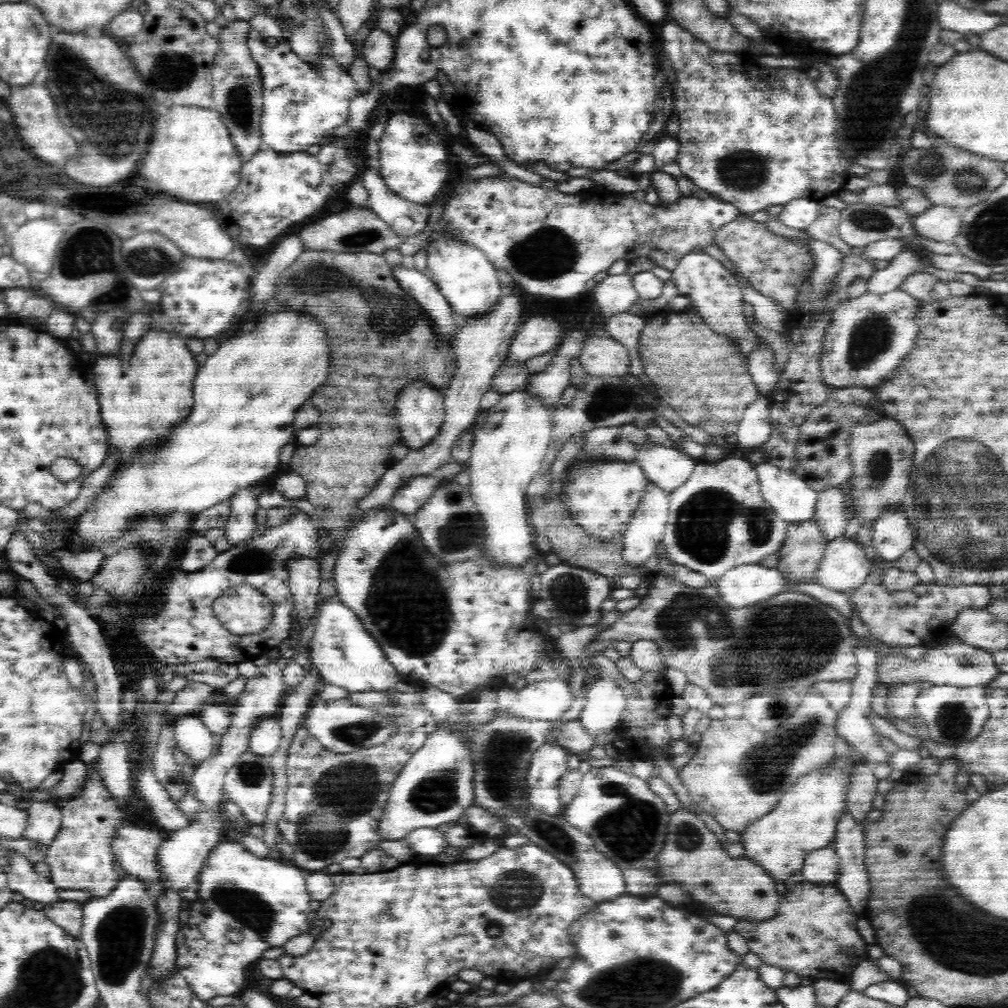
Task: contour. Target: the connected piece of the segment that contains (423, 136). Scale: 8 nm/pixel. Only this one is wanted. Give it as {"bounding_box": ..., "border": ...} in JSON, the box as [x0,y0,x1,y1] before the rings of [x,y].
{"bounding_box":[375,112,448,204],"border":[[[400,112],[387,121],[379,140],[379,159],[375,163],[388,189],[416,204],[432,204],[442,194],[448,180],[448,153],[444,140],[432,126],[414,114]]]}

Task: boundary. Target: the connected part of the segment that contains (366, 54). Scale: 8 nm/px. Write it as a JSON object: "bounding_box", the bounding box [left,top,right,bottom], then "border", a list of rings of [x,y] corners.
{"bounding_box":[362,28,395,72],"border":[[[378,28],[368,33],[368,38],[362,42],[362,57],[368,67],[380,72],[390,69],[395,56],[395,39]]]}

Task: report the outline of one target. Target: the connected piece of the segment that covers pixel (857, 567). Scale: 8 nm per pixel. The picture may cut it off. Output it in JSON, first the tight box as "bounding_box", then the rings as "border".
{"bounding_box":[815,535,872,593],"border":[[[842,535],[832,542],[827,542],[815,578],[825,588],[846,593],[849,589],[858,589],[862,584],[866,584],[872,565],[865,548],[858,544],[857,540]]]}

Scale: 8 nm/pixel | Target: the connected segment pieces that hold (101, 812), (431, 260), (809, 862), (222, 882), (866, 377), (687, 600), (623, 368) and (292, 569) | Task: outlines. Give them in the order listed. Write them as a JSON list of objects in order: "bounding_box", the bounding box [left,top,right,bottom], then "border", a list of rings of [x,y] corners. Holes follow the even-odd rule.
[{"bounding_box":[45,772,133,898],"border":[[[94,772],[88,776],[84,782],[82,790],[78,796],[74,796],[70,802],[61,804],[62,819],[60,830],[56,833],[46,853],[45,862],[51,870],[50,878],[59,889],[80,889],[90,891],[92,898],[103,897],[107,895],[119,879],[120,871],[113,866],[115,860],[112,853],[112,841],[116,838],[118,828],[130,826],[133,824],[132,809],[128,809],[127,804],[120,803],[120,800],[114,799],[108,786],[104,783],[100,772]]]},{"bounding_box":[426,232,502,318],"border":[[[444,232],[443,237],[428,244],[426,271],[450,306],[454,306],[456,312],[462,314],[464,318],[488,314],[502,296],[500,282],[496,277],[496,267],[488,255],[480,247],[464,243],[464,240],[456,239],[456,235],[452,236],[447,232]]]},{"bounding_box":[799,845,839,884],"border":[[[826,845],[809,852],[799,872],[808,882],[834,884],[839,875],[839,856],[834,845]]]},{"bounding_box":[176,836,314,1002],"border":[[[223,836],[210,856],[207,856],[206,864],[200,868],[197,876],[197,899],[188,909],[188,923],[181,926],[176,935],[177,971],[187,980],[194,997],[204,1002],[218,996],[238,995],[246,980],[245,968],[260,959],[264,950],[282,946],[290,938],[308,934],[314,928],[310,920],[306,922],[312,902],[306,888],[310,872],[270,858],[254,856],[239,843],[238,836]],[[230,928],[244,936],[241,943],[230,943],[224,937]]]},{"bounding_box":[820,288,923,388],"border":[[[898,288],[879,295],[866,291],[857,298],[842,298],[831,312],[823,336],[820,369],[824,383],[830,387],[872,388],[888,380],[902,358],[914,348],[920,332],[916,312],[923,303]]]},{"bounding_box":[592,574,858,704],"border":[[[658,574],[658,578],[654,582],[650,582],[650,592],[648,592],[634,608],[634,610],[628,610],[626,614],[623,612],[620,614],[618,620],[616,620],[609,627],[604,629],[600,634],[596,634],[592,641],[611,641],[611,640],[626,640],[628,642],[634,642],[637,640],[651,640],[656,642],[660,647],[661,654],[664,656],[664,661],[666,668],[672,667],[673,669],[684,672],[687,676],[687,682],[696,684],[696,686],[702,687],[708,696],[712,696],[712,700],[718,700],[718,704],[728,704],[728,692],[730,692],[730,698],[734,694],[734,702],[740,702],[740,700],[746,700],[752,696],[752,692],[736,692],[736,684],[730,684],[730,686],[718,686],[718,684],[712,684],[712,682],[754,682],[750,686],[796,686],[798,691],[810,690],[815,682],[825,681],[825,680],[844,680],[850,679],[854,680],[858,673],[858,668],[856,667],[856,660],[854,655],[854,636],[852,629],[850,629],[850,624],[848,620],[838,609],[828,605],[823,604],[820,600],[813,598],[809,595],[804,595],[798,591],[787,591],[784,594],[772,596],[768,600],[758,602],[758,604],[748,605],[747,607],[728,607],[721,594],[719,593],[719,588],[715,584],[705,586],[704,588],[691,588],[674,578],[674,576],[663,576]]]},{"bounding_box":[579,333,630,376],"border":[[[598,333],[584,343],[579,361],[589,376],[623,376],[630,368],[626,347],[621,342]]]},{"bounding_box":[288,558,321,629],"border":[[[298,558],[288,564],[292,602],[296,607],[296,619],[300,629],[306,628],[314,617],[316,597],[319,594],[321,572],[319,561],[312,558]]]}]

